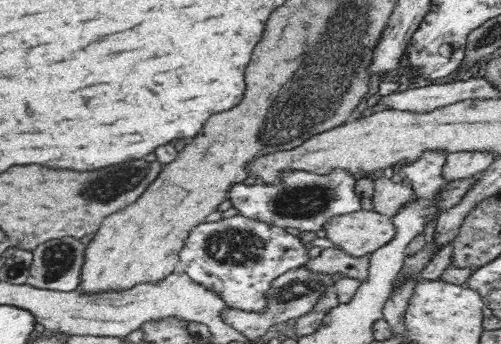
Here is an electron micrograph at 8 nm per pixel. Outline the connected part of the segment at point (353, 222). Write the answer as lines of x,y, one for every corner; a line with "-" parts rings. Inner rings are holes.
372,211
338,215
323,226
326,239
352,257
372,253
394,239
396,230
390,218

